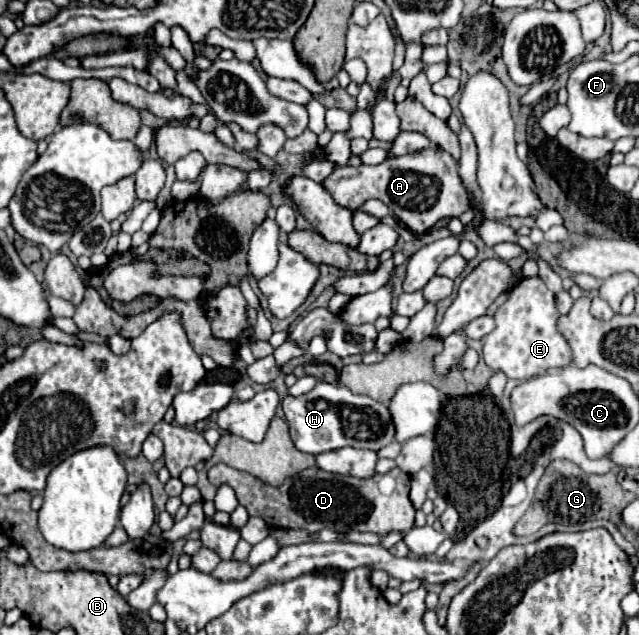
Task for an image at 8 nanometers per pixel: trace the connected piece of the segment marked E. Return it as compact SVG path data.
M539 276L521 278L509 290L509 300L495 312L495 330L483 338L483 358L487 366L505 372L507 378L529 380L543 376L543 372L551 368L567 368L567 364L573 364L571 348L557 328L559 316L555 294L543 280Z

